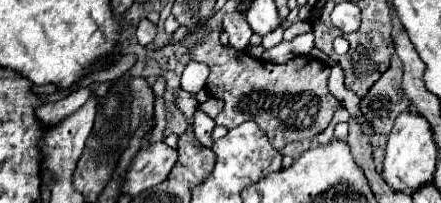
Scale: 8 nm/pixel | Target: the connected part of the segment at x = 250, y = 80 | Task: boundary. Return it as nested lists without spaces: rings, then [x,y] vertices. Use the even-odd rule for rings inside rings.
[[[221,28],[211,30],[191,50],[191,60],[205,62],[211,68],[205,84],[207,90],[211,96],[223,100],[223,110],[215,116],[215,124],[235,128],[247,120],[255,120],[277,150],[287,142],[311,140],[329,126],[339,100],[327,88],[331,68],[325,62],[313,56],[297,56],[285,64],[257,60],[247,52],[223,46],[219,32]]]

